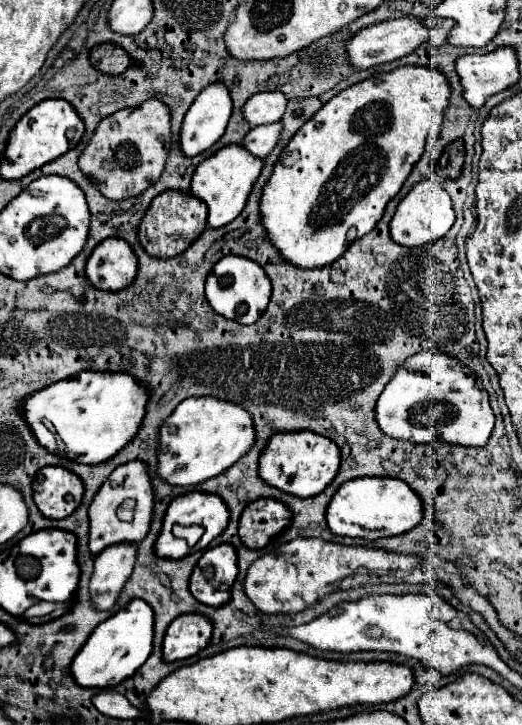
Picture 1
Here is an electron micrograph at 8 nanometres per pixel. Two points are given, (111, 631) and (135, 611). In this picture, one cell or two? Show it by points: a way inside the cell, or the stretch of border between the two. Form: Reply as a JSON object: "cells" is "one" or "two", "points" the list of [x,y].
{"cells":"one","points":[[123,622]]}

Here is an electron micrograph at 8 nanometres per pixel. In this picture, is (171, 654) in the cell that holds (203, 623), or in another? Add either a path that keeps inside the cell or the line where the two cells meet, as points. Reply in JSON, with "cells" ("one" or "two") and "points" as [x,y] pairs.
{"cells":"one","points":[[194,620],[180,649]]}

